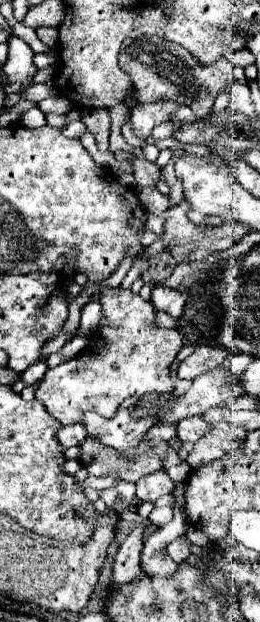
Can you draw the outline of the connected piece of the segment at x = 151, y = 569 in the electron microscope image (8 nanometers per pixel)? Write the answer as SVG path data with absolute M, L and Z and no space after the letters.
M175 498L173 510L173 520L167 526L157 528L153 534L149 534L149 538L143 544L141 568L147 574L153 574L153 576L169 576L169 574L173 574L177 570L177 562L173 562L167 556L167 544L187 532L185 500L183 498Z

